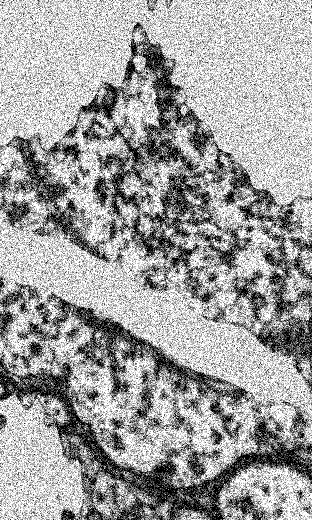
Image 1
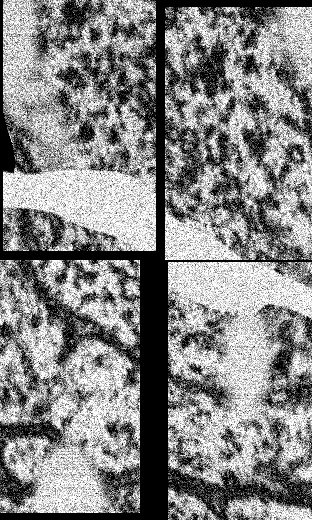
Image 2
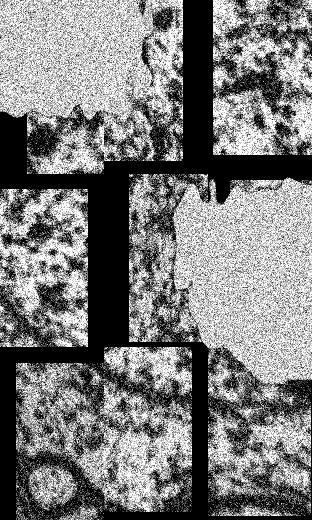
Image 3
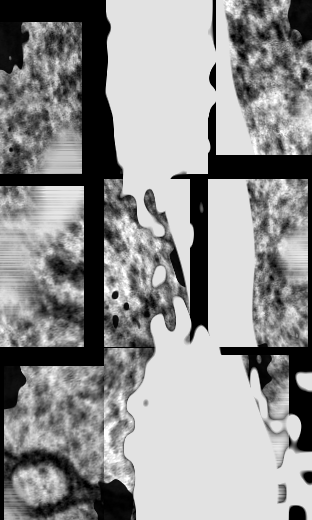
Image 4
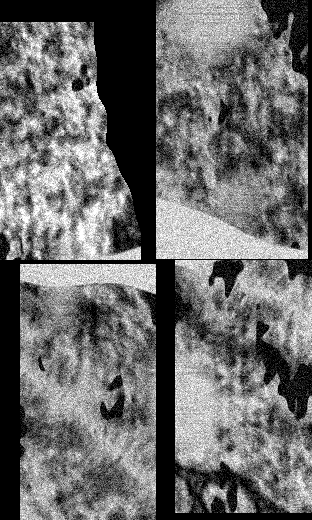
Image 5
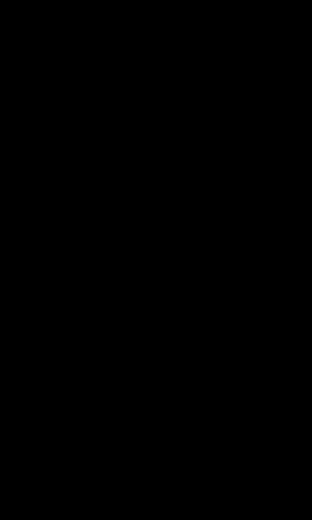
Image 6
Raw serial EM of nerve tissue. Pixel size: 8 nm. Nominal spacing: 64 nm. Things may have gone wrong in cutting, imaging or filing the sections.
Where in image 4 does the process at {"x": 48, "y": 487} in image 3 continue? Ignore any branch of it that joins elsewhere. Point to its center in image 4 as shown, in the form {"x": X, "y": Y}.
{"x": 40, "y": 485}

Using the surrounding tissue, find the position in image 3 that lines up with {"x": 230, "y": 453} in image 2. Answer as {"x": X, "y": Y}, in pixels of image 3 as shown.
{"x": 179, "y": 471}

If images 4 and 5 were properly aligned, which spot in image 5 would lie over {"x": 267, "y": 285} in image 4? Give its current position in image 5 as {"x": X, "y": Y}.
{"x": 79, "y": 329}

